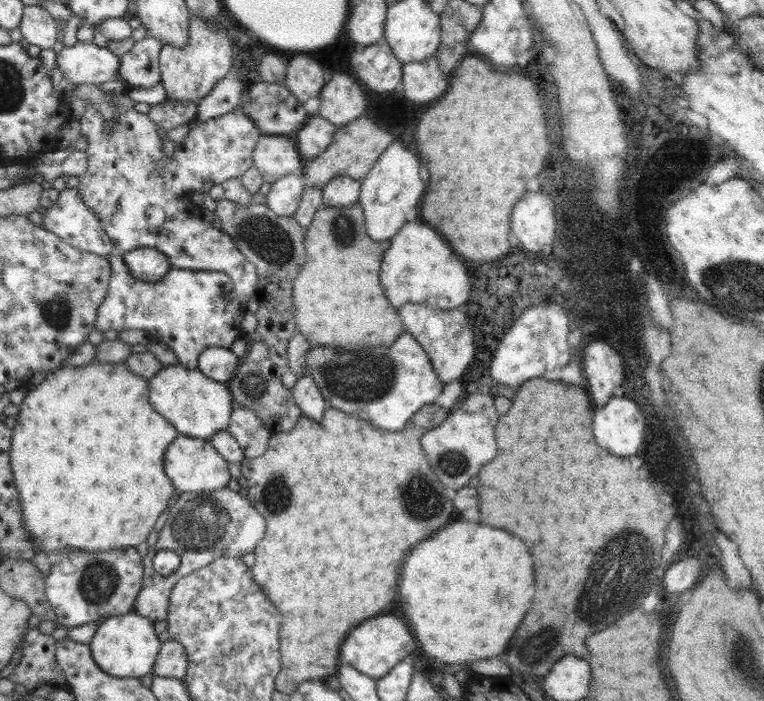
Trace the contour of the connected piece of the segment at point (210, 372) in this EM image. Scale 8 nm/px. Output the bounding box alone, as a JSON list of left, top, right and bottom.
[197,347,240,383]

